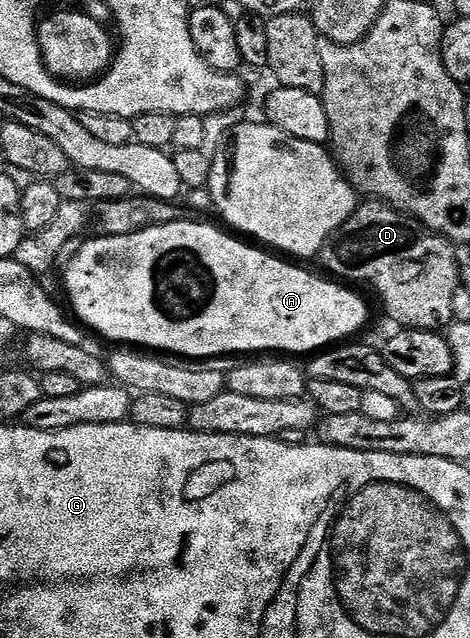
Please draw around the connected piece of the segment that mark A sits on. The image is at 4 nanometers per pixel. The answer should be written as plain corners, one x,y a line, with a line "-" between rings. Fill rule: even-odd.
189,220
187,222
171,222
165,226
146,228
142,232
134,232
130,236
110,236
109,238
92,236
89,242
81,241
79,243
79,245
81,244
80,251
69,260
68,267
64,270
64,290
68,293
68,302
72,305
73,312
77,314
75,317
89,331
92,329
94,333
101,334
102,337
116,342
112,344
123,344
128,348
143,348
148,352
163,352
165,355
179,356
184,360
216,358
219,354
256,356
261,352
275,352
280,356
296,356
292,354
308,354
307,356
312,356
325,348
331,347
333,344
340,344
345,340
351,339
348,338
351,334
356,334
363,328
364,321
368,318
368,306
355,294
355,292
357,293
355,289
349,288
339,281
329,280
327,277
324,277
325,279
319,278
318,275
311,274
308,270
303,270
300,267
303,265
293,264
291,261
285,260
267,249
257,248
255,245
225,232
219,225
217,226
211,226
208,222

